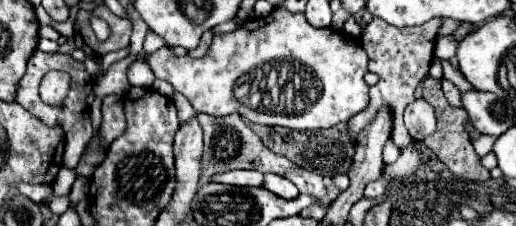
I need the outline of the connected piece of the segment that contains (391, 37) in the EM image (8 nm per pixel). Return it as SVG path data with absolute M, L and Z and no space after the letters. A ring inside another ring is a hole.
M374 19L370 25L366 25L360 43L368 53L368 69L376 75L380 75L380 81L376 85L370 87L370 105L368 109L364 109L362 113L358 113L358 117L352 117L348 121L348 133L352 137L352 141L356 141L356 133L360 133L374 117L374 113L382 107L382 105L390 105L390 109L394 109L394 133L392 133L392 141L404 149L406 145L412 143L410 135L406 133L404 125L402 125L402 109L414 101L414 91L418 87L418 83L428 75L430 69L430 61L432 61L432 51L434 51L434 43L436 43L436 31L440 27L442 19L434 19L428 21L426 25L420 27L410 27L410 29L394 29L392 25L386 25L386 21L382 19Z

